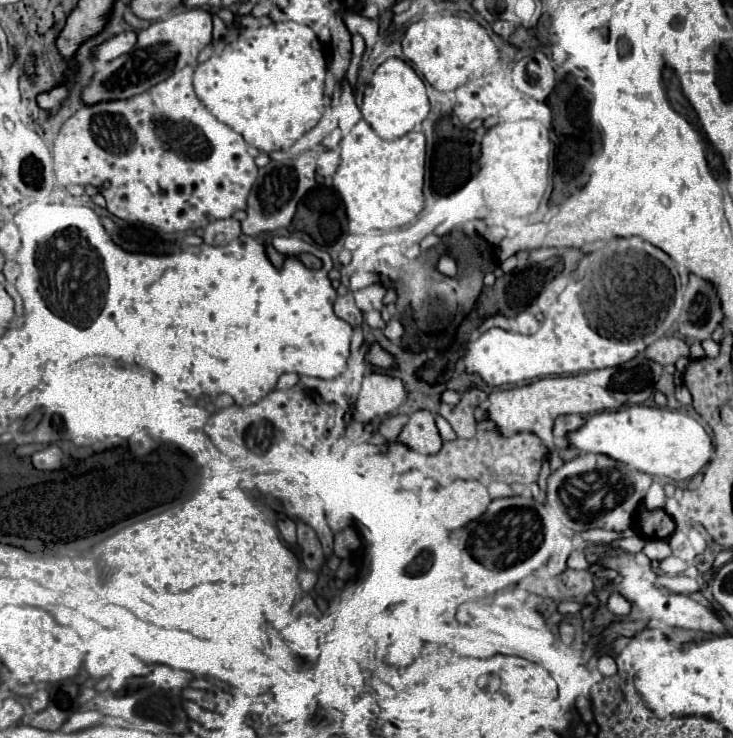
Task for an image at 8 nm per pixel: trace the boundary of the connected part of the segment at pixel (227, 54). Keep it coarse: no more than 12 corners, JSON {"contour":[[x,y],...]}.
{"contour":[[299,23],[235,29],[199,101],[259,151],[323,115],[325,55]]}

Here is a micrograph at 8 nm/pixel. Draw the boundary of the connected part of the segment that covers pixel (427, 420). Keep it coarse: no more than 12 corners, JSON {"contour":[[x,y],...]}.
{"contour":[[429,411],[411,413],[395,441],[425,455],[443,445]]}

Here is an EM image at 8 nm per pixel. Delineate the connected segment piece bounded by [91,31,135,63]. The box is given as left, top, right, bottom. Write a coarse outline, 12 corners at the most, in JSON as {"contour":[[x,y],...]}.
{"contour":[[135,33],[99,43],[91,53],[99,63],[121,57],[135,45]]}

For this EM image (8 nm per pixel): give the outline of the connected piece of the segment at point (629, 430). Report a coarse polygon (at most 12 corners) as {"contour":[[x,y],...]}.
{"contour":[[645,405],[589,415],[567,443],[673,481],[713,451],[693,417]]}

